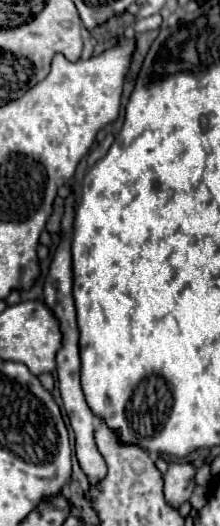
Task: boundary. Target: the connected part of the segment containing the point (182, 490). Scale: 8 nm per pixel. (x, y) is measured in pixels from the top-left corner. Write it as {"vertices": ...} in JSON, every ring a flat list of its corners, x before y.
{"vertices":[[169,464,167,474,163,476,163,494,169,506,179,508,183,502,191,498,195,488,195,468,191,464]]}

